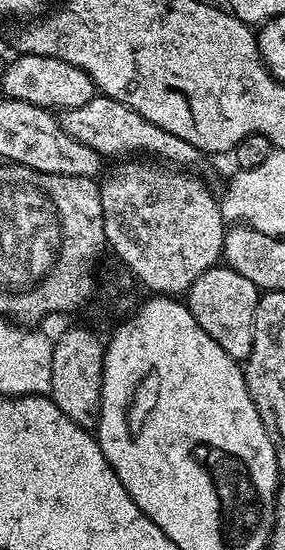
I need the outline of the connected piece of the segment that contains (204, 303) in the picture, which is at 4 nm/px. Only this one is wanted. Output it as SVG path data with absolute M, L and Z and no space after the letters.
M218 263L213 268L203 271L195 283L191 283L187 294L187 304L191 315L195 315L195 323L231 355L238 363L244 363L251 355L251 347L255 343L255 307L259 290L251 279L239 275L239 271L230 269L224 263Z

